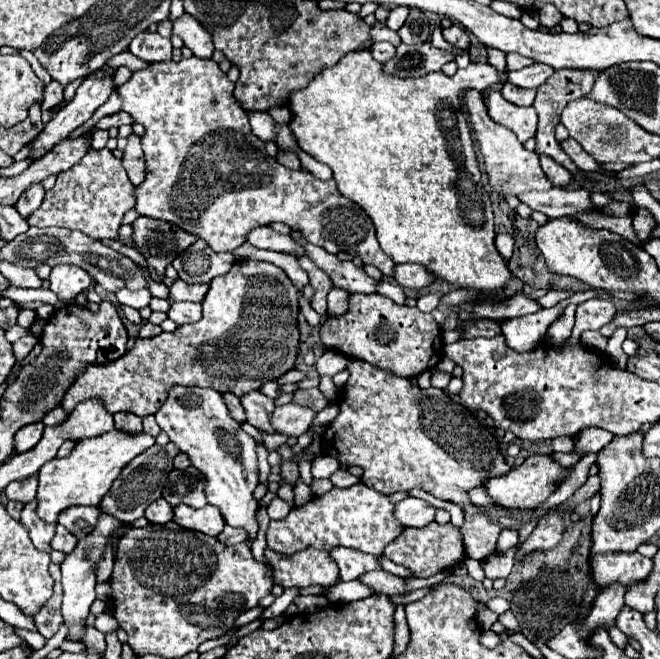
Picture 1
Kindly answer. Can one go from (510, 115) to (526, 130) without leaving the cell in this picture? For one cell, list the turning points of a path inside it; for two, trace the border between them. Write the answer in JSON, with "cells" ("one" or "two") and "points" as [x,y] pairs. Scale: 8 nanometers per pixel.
{"cells":"one","points":[[518,123]]}

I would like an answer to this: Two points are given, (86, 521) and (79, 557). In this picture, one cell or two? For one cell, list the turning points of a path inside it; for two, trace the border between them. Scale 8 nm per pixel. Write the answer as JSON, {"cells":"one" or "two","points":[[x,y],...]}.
{"cells":"two","points":[[79,541],[86,538],[88,534],[91,534],[91,531],[95,530],[95,527],[98,525],[99,522],[99,515],[102,515],[102,511]]}

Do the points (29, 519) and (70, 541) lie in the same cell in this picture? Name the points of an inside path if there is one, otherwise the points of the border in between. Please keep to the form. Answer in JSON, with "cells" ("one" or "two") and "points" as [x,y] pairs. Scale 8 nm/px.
{"cells":"two","points":[[57,524],[55,529],[55,536],[54,538],[52,538],[51,545],[52,548],[54,548],[54,550],[63,552],[66,555]]}

